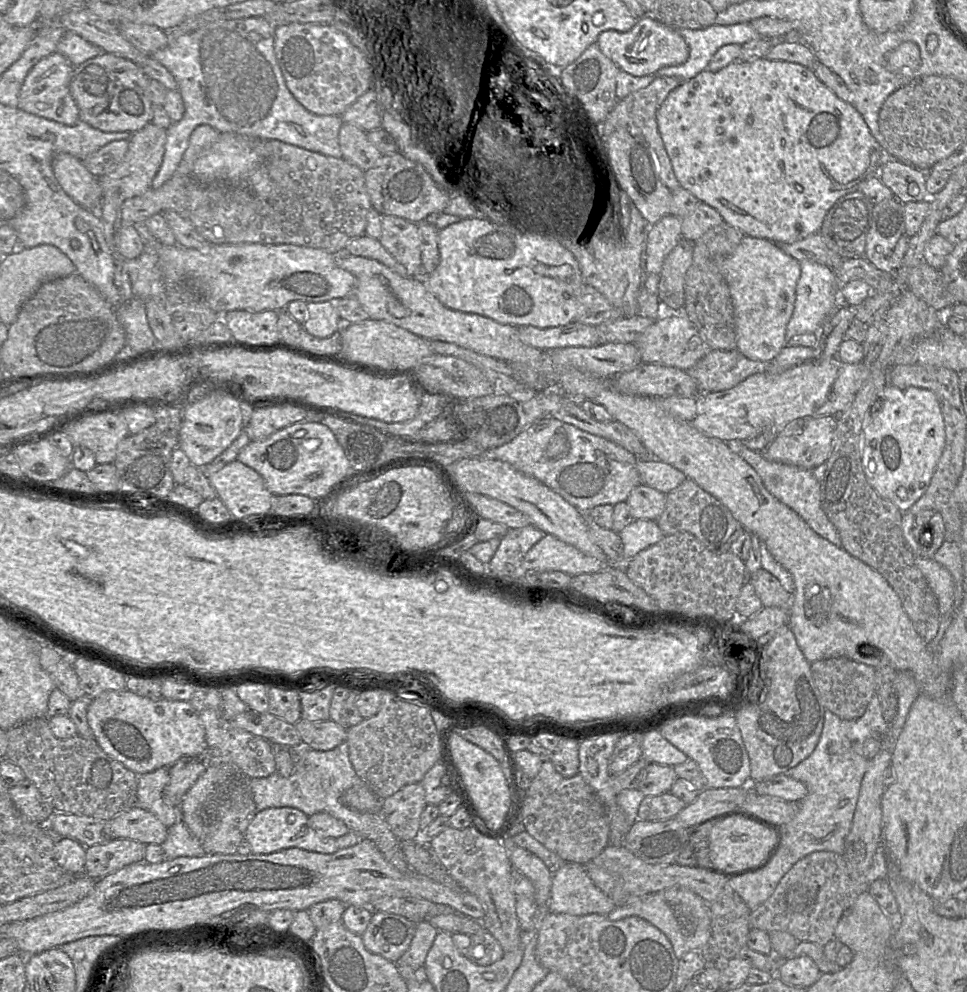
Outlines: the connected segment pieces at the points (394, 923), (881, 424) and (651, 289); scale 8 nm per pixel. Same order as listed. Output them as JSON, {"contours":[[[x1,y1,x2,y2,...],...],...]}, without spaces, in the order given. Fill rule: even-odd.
{"contours":[[[376,912,361,937,368,951,396,963,409,948,415,926,403,916]],[[887,384,880,396,880,398,875,402,872,406,870,413,867,416,865,421,865,428,863,430,863,440,862,440,862,466,864,473,866,475,868,483,872,486,872,488,878,493,882,498,889,500,901,512,908,512,912,506,926,493,928,490,931,479,933,477,936,466,939,462,939,459,944,451,946,445,946,431,945,431,945,422,943,418,943,414,940,408,939,401,934,392,929,389,919,388,919,387,908,387,905,389,900,389,893,384],[900,487,904,487,908,494,908,498,905,500,901,500,897,494,897,491]],[[671,214,650,227,645,250,644,282,644,288,649,293,658,294,663,263,681,239,681,218]]]}

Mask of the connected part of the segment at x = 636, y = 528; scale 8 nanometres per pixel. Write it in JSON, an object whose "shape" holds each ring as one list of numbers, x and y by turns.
{"shape":[[633,520,619,532,624,557,633,559,640,551,658,543,665,535,653,520]]}

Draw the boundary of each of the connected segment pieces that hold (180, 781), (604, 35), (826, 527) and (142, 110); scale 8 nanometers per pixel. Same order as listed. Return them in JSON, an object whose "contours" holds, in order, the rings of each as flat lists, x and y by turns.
{"contours":[[[208,747,199,755,181,757,169,767,169,782,164,789,164,801,169,806,181,806,187,791,212,763]],[[651,15,639,18,627,32,605,30,598,35,596,43,601,52,622,71,632,76,656,73,666,66,683,64,689,57,689,48,678,29,665,25]],[[729,441,725,443,728,443,732,450,741,456,757,472,765,488,775,498,796,512,819,536,841,547,840,535,822,508,820,482,814,477,812,470,769,461,761,451,749,449,742,441]],[[103,53,73,67,69,89,79,110,79,120,104,132,135,133,152,121,149,79,135,62]]]}

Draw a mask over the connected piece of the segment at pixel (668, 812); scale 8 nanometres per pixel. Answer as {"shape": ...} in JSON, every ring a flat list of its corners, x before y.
{"shape":[[670,792,646,796,639,805,637,820,651,822,668,820,674,818,685,806,683,801]]}

